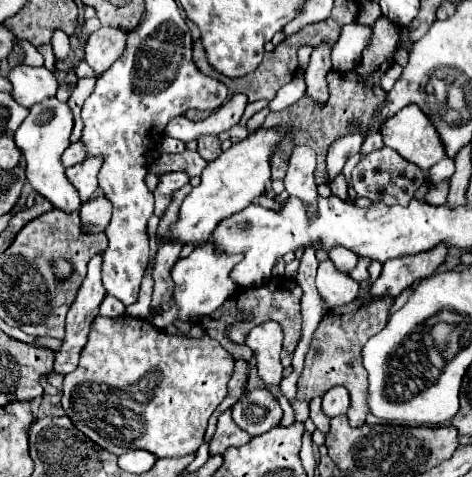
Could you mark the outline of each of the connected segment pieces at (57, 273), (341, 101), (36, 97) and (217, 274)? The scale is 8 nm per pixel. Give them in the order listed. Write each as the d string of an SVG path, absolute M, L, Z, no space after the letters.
M56 259L56 261L54 261L54 265L52 265L52 269L54 269L54 277L56 277L58 281L68 279L68 277L70 277L70 273L74 271L74 269L72 269L72 265L70 265L70 261L66 261L66 259Z
M380 17L372 25L372 37L370 37L368 47L362 53L360 65L356 69L348 71L348 73L338 73L338 71L328 73L330 99L324 105L314 105L308 97L302 97L300 101L296 101L294 105L286 107L284 111L270 113L266 117L266 121L262 123L260 129L280 129L280 127L284 127L288 131L286 137L280 141L280 145L274 149L274 153L270 157L272 179L284 179L284 173L288 169L288 157L290 157L290 153L292 153L292 149L296 145L308 145L318 155L316 183L318 185L324 183L324 179L326 179L326 175L324 175L326 147L330 147L332 141L344 137L346 133L366 129L372 123L372 119L374 119L374 109L384 103L386 93L382 91L382 87L378 83L380 83L382 73L394 63L396 43L398 43L398 27L392 21L388 21L386 17Z
M24 63L10 69L8 81L12 83L10 95L24 107L30 107L46 97L54 97L58 89L58 81L52 71L46 67L28 67Z
M212 241L198 245L186 259L180 259L174 269L172 269L172 279L174 279L174 307L170 311L154 311L148 315L148 323L152 323L158 329L164 329L166 325L172 325L174 319L180 321L188 321L190 317L196 315L210 315L214 313L226 299L230 299L238 285L232 281L230 271L234 269L234 265L238 265L242 261L242 253L236 255L228 255L218 251Z

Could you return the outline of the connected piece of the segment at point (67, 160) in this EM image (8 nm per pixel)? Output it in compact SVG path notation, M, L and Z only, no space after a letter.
M78 141L78 143L72 143L72 145L64 151L64 155L62 155L62 165L64 165L64 167L72 167L72 165L84 161L86 157L88 157L88 151L86 151L84 143Z

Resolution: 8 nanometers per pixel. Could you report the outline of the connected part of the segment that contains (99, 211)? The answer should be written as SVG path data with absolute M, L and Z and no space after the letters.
M106 197L90 199L80 209L80 219L84 227L82 233L102 233L110 223L110 215L110 201L106 201Z

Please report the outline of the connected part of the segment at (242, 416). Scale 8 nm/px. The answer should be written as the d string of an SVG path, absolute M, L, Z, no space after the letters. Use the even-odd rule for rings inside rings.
M254 389L232 405L234 423L252 437L280 425L282 409L270 389Z

